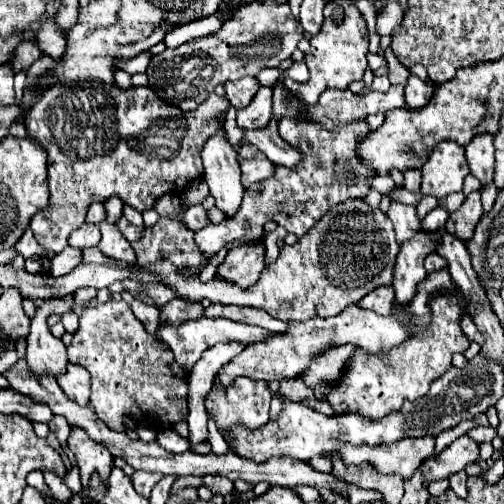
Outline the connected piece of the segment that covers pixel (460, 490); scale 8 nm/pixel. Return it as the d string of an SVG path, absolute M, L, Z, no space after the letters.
M458 471L454 475L450 475L450 489L458 495L458 497L466 497L468 495L468 489L466 489L466 471Z

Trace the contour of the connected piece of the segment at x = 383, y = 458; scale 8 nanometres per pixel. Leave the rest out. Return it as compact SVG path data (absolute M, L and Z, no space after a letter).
M404 439L380 447L342 447L336 453L342 457L344 465L360 467L362 463L368 463L382 475L404 475L404 479L408 479L418 465L434 453L434 439Z

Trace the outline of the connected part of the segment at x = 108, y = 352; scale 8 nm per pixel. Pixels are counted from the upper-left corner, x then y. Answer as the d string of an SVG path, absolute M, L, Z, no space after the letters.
M112 297L108 303L90 307L80 315L78 331L72 335L72 343L68 347L68 361L82 365L90 371L90 405L94 407L98 419L102 419L114 431L128 431L128 427L124 425L124 417L130 417L138 425L150 427L154 431L172 429L176 423L188 419L190 373L184 367L180 367L180 363L176 363L172 349L168 347L168 343L160 339L160 333L148 333L144 323L132 313L130 305L124 303L120 297Z

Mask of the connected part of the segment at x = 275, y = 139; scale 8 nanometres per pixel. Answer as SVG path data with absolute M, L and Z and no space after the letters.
M274 117L264 129L244 131L244 137L240 143L256 145L268 159L272 159L272 163L288 169L296 169L298 163L302 163L302 151L298 147L292 147L290 143L284 143L284 139L280 139L278 121Z

